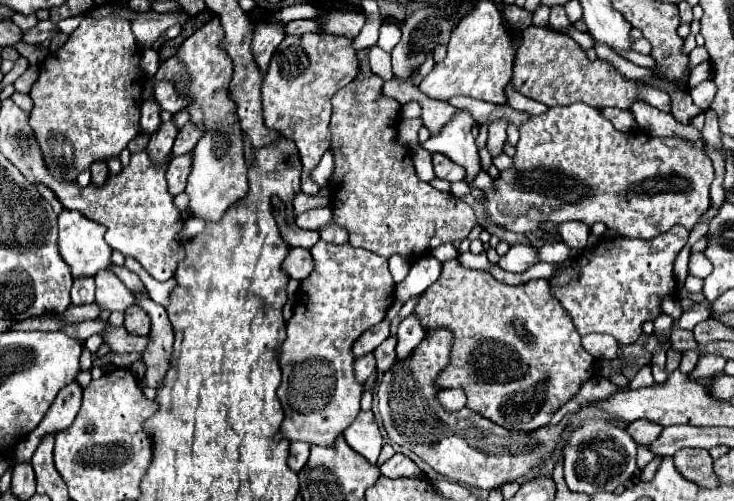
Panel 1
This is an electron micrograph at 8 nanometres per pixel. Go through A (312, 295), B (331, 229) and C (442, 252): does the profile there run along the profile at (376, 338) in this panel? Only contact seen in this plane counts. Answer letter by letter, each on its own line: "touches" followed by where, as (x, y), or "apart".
A: touches (360, 335)
B: apart
C: apart

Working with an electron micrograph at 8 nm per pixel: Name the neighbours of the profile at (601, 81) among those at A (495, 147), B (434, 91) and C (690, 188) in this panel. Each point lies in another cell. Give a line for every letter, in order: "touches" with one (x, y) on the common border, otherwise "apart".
A: apart
B: touches (512, 66)
C: touches (575, 102)

